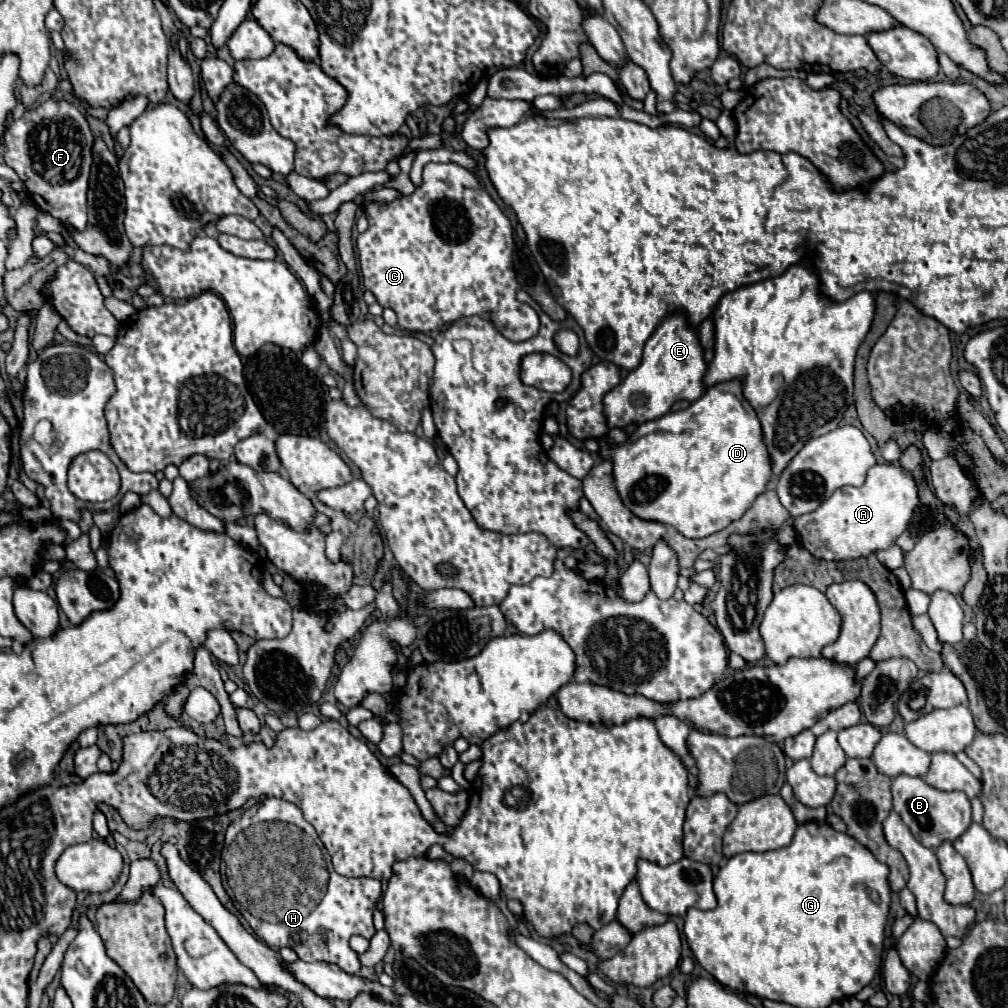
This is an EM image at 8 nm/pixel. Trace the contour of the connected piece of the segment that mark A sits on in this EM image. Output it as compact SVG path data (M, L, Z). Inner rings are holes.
M876 464L870 468L866 482L860 488L856 486L838 488L814 512L798 516L794 520L794 528L800 536L802 546L812 556L818 556L822 560L852 560L858 556L874 554L876 550L890 548L896 542L896 538L908 528L916 506L918 506L918 488L916 488L916 480L912 478L912 474L900 464Z

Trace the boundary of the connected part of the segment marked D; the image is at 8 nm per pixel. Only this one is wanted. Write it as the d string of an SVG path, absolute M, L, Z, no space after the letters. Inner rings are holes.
M736 378L706 388L700 400L692 402L686 410L670 412L658 420L640 424L620 446L608 444L606 438L600 440L600 456L612 460L616 488L622 502L636 516L670 524L686 538L706 538L738 520L742 512L746 512L746 508L750 508L750 504L754 504L754 500L766 490L772 478L772 460L758 414L744 398L742 384L744 382Z

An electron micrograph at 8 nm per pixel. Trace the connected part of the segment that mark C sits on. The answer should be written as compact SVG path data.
M430 162L422 170L422 184L410 196L400 196L384 204L372 200L364 206L364 214L368 218L368 230L356 240L364 286L376 296L378 304L398 314L400 328L434 332L464 316L490 312L496 328L508 340L522 342L538 334L538 314L516 300L518 282L512 268L512 226L468 168L454 162Z

